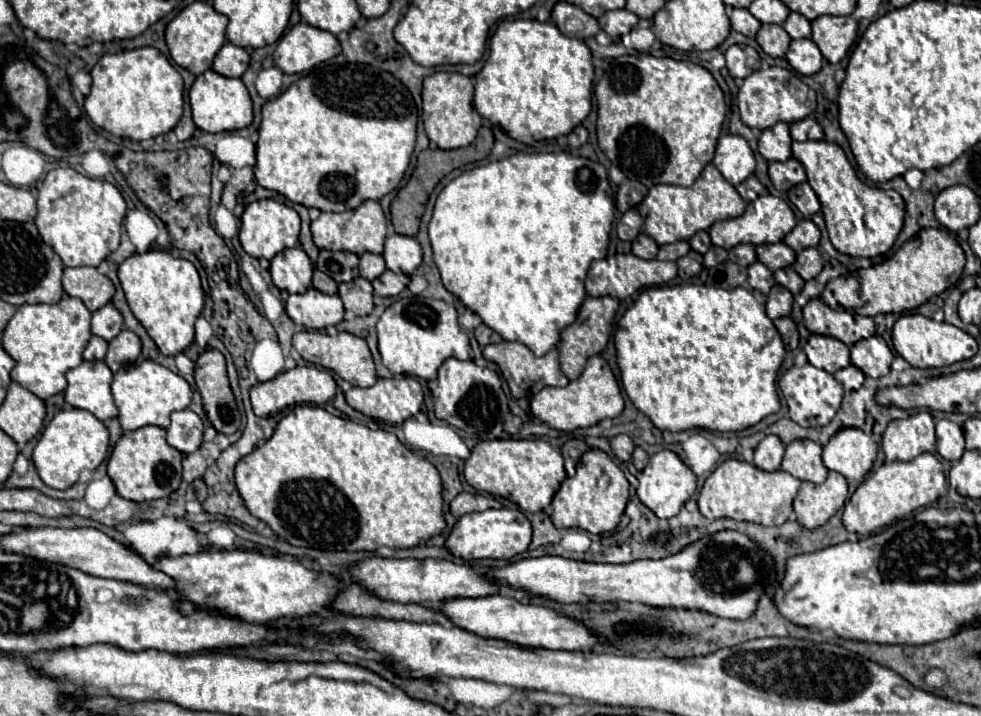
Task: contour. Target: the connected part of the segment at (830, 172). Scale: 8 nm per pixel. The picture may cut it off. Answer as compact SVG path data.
M793 141L793 157L803 163L807 181L821 201L821 213L829 231L829 239L837 251L851 257L877 257L893 247L903 227L905 215L905 203L897 191L875 189L859 181L843 149L835 143Z

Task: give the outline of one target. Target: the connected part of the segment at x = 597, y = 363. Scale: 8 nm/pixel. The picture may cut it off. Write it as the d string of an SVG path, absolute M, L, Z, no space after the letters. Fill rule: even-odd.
M599 355L589 357L579 379L569 381L567 387L545 387L531 399L531 413L547 427L557 431L573 431L591 427L607 417L617 417L623 411L623 397L607 361Z

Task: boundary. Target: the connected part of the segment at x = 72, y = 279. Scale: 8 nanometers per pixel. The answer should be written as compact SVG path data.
M65 267L63 291L81 299L89 311L97 311L111 301L115 287L111 279L97 273L95 267Z

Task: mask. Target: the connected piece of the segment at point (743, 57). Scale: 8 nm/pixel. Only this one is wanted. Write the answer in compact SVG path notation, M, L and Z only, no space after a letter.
M731 45L725 53L725 59L727 59L727 69L729 69L729 75L733 79L745 79L747 75L751 75L751 69L747 67L747 51L745 51L745 45Z

